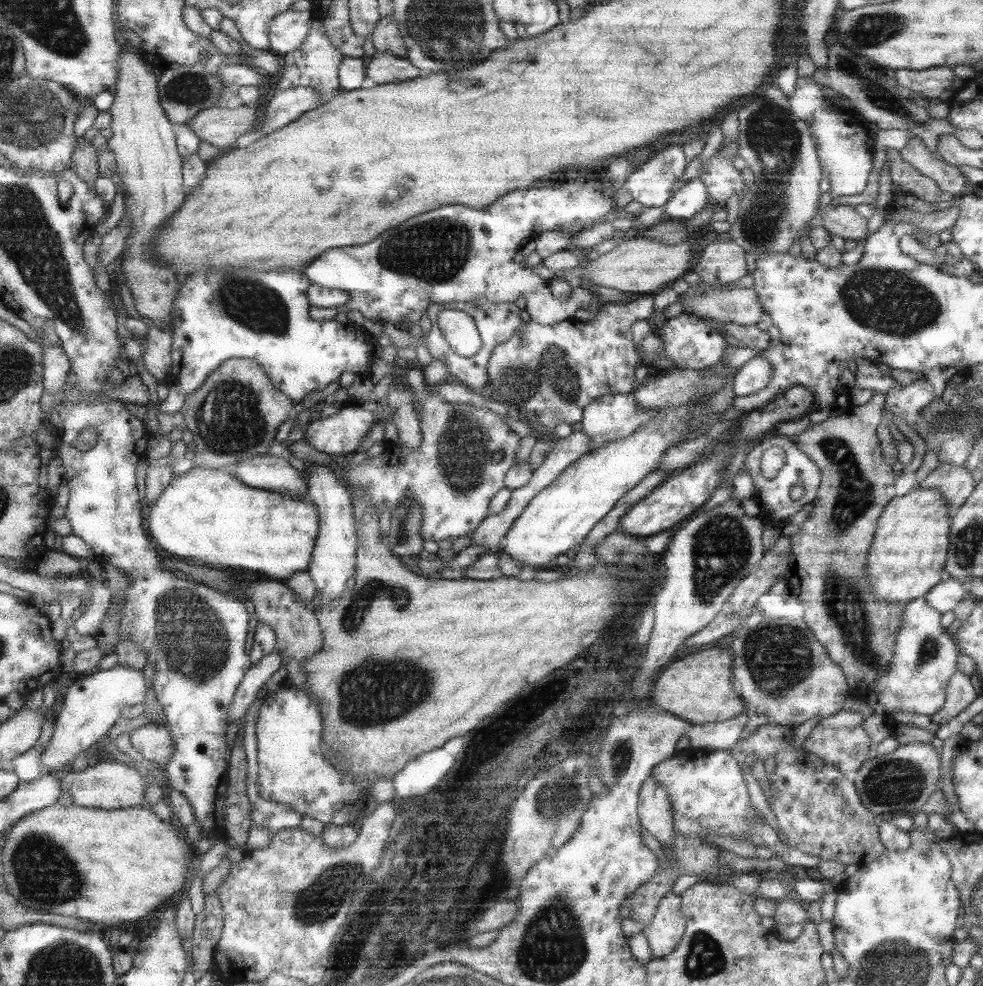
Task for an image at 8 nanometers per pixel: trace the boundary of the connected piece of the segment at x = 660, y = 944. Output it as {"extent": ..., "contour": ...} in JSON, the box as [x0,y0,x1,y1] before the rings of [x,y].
{"extent":[642,890,686,959],"contour":[[[672,890],[667,892],[658,903],[650,923],[642,929],[650,946],[652,959],[664,958],[680,942],[686,922],[680,906],[680,895]]]}

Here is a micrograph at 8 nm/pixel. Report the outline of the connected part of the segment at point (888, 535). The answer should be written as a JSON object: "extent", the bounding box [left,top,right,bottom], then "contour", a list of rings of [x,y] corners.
{"extent":[866,486,950,604],"contour":[[[916,486],[904,496],[896,495],[884,507],[866,557],[866,580],[876,598],[906,604],[925,594],[940,580],[949,547],[950,506],[932,488]]]}

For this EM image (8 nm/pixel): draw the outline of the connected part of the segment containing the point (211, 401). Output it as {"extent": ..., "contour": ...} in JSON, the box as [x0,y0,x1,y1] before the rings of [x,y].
{"extent":[183,358,294,473],"contour":[[[232,358],[224,362],[220,369],[210,374],[210,378],[202,388],[188,396],[183,414],[185,425],[194,434],[192,448],[195,451],[196,467],[207,469],[228,469],[235,473],[242,460],[250,460],[256,456],[268,455],[272,442],[276,442],[278,430],[294,413],[294,399],[284,390],[280,390],[270,378],[266,368],[252,358]]]}

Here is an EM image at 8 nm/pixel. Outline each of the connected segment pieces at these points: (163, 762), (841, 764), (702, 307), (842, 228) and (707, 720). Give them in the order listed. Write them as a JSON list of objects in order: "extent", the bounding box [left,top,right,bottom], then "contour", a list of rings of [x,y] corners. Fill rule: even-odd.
[{"extent":[131,725,175,768],"contour":[[[147,725],[132,732],[131,743],[144,758],[156,761],[164,768],[170,763],[175,752],[174,736],[169,728]]]},{"extent":[800,709,871,774],"contour":[[[842,709],[841,712],[820,720],[810,736],[804,740],[800,750],[819,757],[824,763],[834,766],[842,774],[855,773],[868,759],[871,745],[863,721],[864,718],[860,713]]]},{"extent":[678,284,766,325],"contour":[[[698,284],[691,286],[679,296],[678,302],[684,306],[684,314],[698,318],[710,318],[714,322],[728,322],[738,325],[756,325],[760,320],[766,319],[758,294],[753,288],[732,288],[731,290],[712,289],[710,286]]]},{"extent":[822,206,868,243],"contour":[[[826,206],[823,211],[822,227],[830,234],[844,240],[860,243],[866,239],[868,220],[854,210],[854,207]]]},{"extent":[649,648,745,725],"contour":[[[720,648],[686,656],[684,660],[670,664],[656,678],[649,702],[652,706],[674,714],[692,725],[706,725],[735,718],[745,711],[745,705],[743,699],[732,690],[730,666],[732,666],[730,652]]]}]

